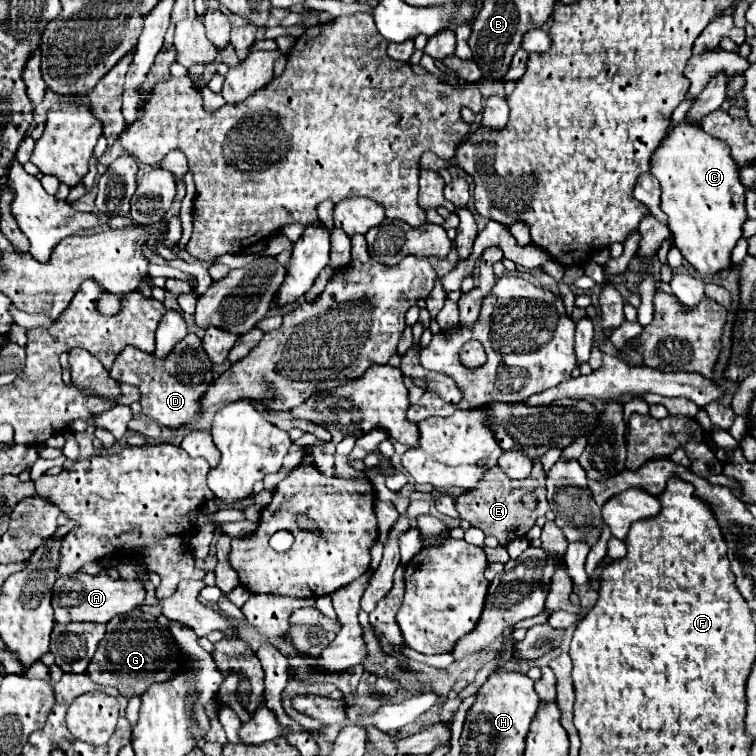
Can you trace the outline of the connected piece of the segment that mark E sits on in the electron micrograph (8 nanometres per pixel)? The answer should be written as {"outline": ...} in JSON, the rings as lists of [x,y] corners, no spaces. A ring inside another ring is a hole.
{"outline":[[[495,466],[495,468],[489,468],[487,472],[485,472],[485,476],[479,480],[479,484],[477,484],[477,488],[473,488],[473,490],[469,490],[469,492],[465,492],[463,496],[459,496],[457,500],[455,500],[455,506],[457,506],[457,510],[459,510],[459,516],[461,516],[461,520],[467,520],[471,526],[475,526],[475,528],[479,528],[479,530],[483,530],[485,534],[491,534],[491,536],[495,536],[497,540],[499,540],[499,544],[501,546],[507,546],[509,542],[513,542],[513,540],[517,540],[517,538],[525,538],[525,534],[535,526],[535,520],[539,518],[539,516],[545,516],[545,512],[549,512],[549,502],[547,502],[547,498],[545,498],[545,487],[541,489],[541,494],[538,488],[533,490],[524,490],[519,488],[519,482],[511,482],[505,474],[503,474],[503,470],[499,468],[499,466]],[[532,492],[539,498],[539,506],[537,506],[537,510],[535,512],[531,512],[531,510],[527,510],[523,504],[521,504],[521,496],[523,494]]]}

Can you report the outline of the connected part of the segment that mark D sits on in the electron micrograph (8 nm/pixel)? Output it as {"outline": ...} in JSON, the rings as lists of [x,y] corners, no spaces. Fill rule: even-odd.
{"outline":[[[189,334],[183,342],[179,342],[165,360],[133,346],[125,348],[117,356],[111,376],[123,384],[137,386],[141,390],[143,414],[151,420],[157,420],[165,428],[181,428],[195,422],[203,412],[199,400],[203,398],[203,392],[207,392],[207,384],[213,380],[211,360],[207,358],[205,350],[201,348],[201,340],[195,334]]]}

